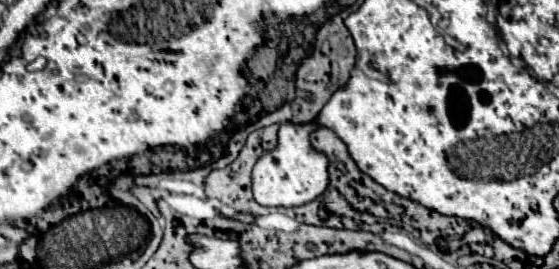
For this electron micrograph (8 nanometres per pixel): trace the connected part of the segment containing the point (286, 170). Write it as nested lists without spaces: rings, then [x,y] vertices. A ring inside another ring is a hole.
[[[282,124],[278,130],[278,144],[274,150],[268,150],[252,170],[252,192],[254,200],[262,206],[302,206],[316,200],[328,188],[328,164],[330,160],[326,154],[318,152],[310,144],[312,126],[298,126],[298,124]]]

